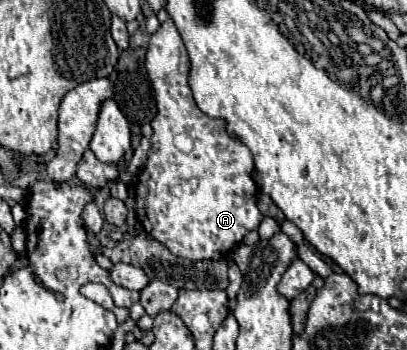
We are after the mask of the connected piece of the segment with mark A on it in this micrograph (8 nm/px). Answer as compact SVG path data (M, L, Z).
M167 18L155 34L151 34L145 68L155 90L157 114L151 120L151 150L147 156L147 164L139 176L135 194L137 218L143 224L145 232L165 244L175 256L187 260L225 258L243 240L243 236L251 230L257 230L263 220L263 214L257 208L257 186L251 178L253 154L237 138L227 134L223 118L209 118L197 108L187 82L191 68L189 56L171 18Z

